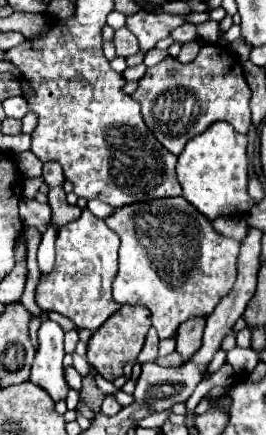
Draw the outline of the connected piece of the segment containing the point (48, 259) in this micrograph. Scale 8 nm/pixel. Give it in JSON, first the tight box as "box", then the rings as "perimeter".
{"box":[38,228,56,274],"perimeter":[[[48,228],[42,236],[40,248],[38,248],[38,268],[40,274],[48,274],[54,268],[54,240],[56,240],[56,230]]]}

